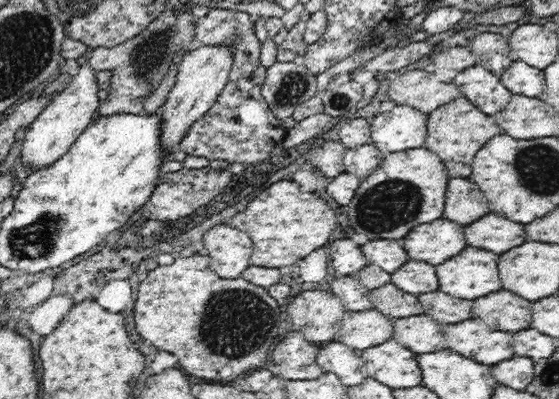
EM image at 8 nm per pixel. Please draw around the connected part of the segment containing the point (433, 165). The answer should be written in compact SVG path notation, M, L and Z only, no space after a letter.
M425 147L385 154L380 165L362 179L346 206L354 233L364 235L368 241L402 240L417 225L442 218L449 180L444 167L441 157Z

